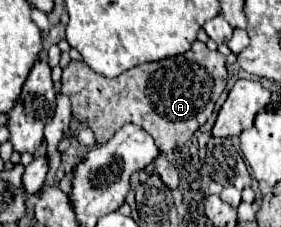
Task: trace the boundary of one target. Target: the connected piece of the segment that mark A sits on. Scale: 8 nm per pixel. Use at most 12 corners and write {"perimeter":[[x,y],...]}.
{"perimeter":[[222,53],[114,79],[72,61],[60,91],[108,141],[124,123],[162,153],[190,141],[226,89]]}

